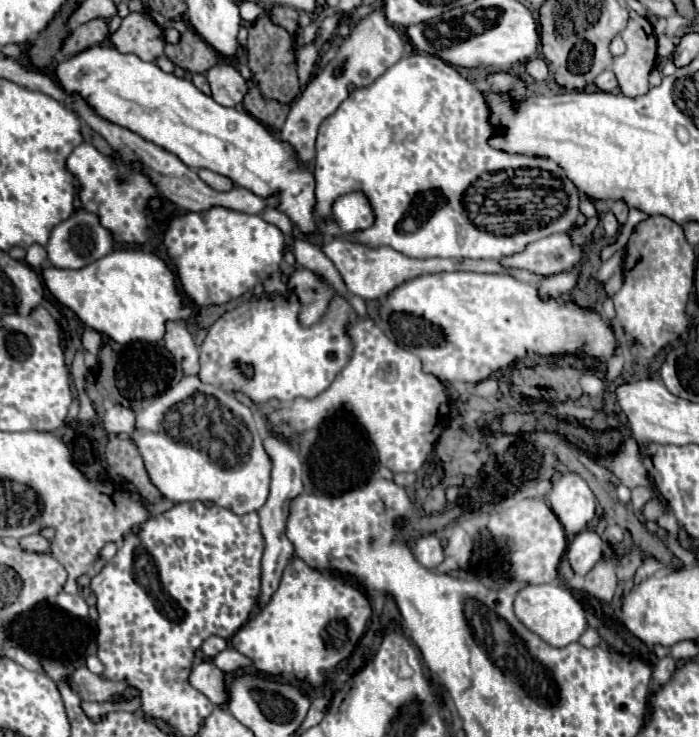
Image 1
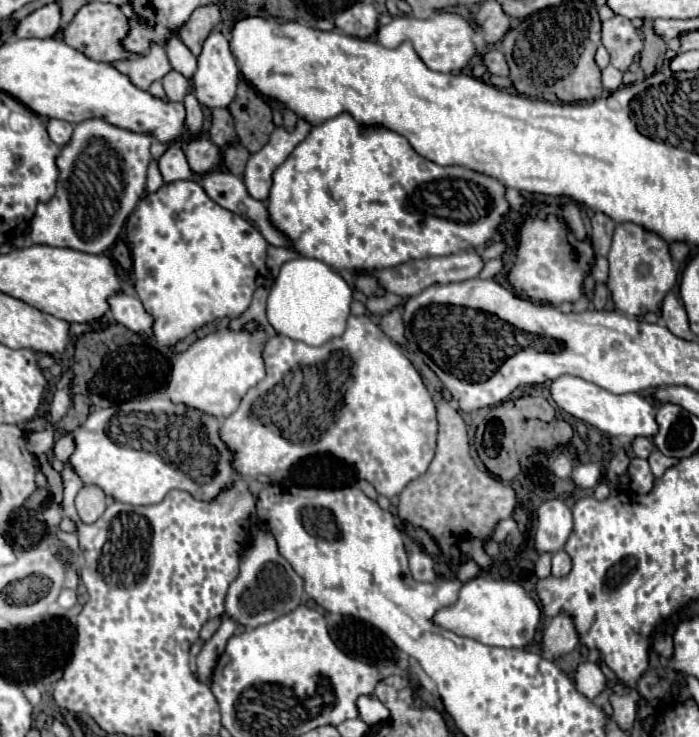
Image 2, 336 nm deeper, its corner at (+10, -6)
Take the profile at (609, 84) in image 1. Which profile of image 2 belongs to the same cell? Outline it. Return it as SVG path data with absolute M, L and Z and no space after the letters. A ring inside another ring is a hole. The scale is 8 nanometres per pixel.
M608 65L606 69L602 69L602 83L604 83L604 89L608 91L614 91L622 85L622 71Z

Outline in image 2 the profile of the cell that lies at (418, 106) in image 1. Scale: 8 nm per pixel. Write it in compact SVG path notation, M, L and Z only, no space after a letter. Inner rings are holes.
M348 113L312 127L296 151L272 173L268 219L288 235L298 255L324 261L332 271L386 269L408 259L440 257L466 249L482 249L508 215L504 185L464 167L440 167L420 157L405 137L376 127L360 127Z

